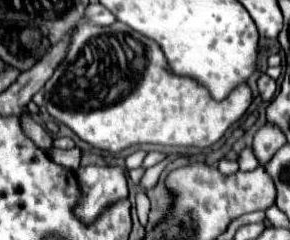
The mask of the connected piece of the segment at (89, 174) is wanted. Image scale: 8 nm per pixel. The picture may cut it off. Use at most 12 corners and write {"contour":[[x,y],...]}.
{"contour":[[120,166],[78,168],[76,216],[90,224],[108,202],[128,196]]}

